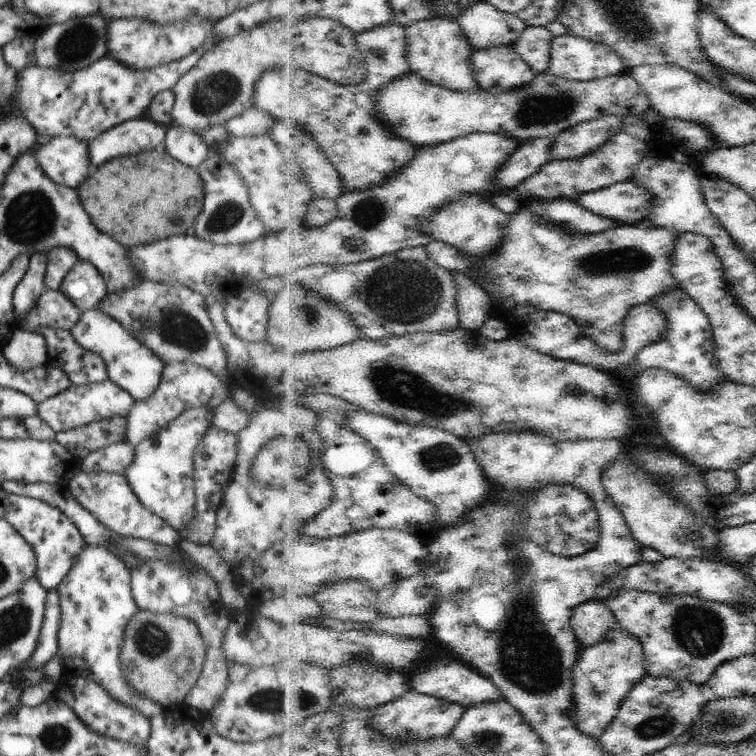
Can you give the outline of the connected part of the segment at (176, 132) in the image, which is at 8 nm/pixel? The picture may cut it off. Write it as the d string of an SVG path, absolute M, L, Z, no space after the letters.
M174 124L167 126L164 146L170 156L192 166L193 169L197 169L209 153L208 147L200 136L190 129Z

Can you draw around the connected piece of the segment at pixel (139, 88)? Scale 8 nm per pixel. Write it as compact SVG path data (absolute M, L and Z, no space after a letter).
M206 40L206 47L199 46L182 58L156 68L136 70L120 64L112 56L104 56L98 62L78 72L62 72L58 68L40 68L35 64L18 71L16 80L16 110L36 130L39 141L54 137L76 137L83 141L94 140L104 130L123 122L145 117L150 102L156 94L171 90L183 74L186 74L202 58L205 50L215 43Z

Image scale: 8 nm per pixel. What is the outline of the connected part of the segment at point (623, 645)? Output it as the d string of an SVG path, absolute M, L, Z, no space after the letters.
M620 629L610 632L606 640L596 646L584 648L580 660L574 670L574 704L576 704L576 726L596 738L602 740L606 730L612 726L616 716L622 710L622 704L632 690L644 682L649 675L645 646L632 636L628 630Z

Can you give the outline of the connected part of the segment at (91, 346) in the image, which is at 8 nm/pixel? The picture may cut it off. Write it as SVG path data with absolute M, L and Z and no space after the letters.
M90 309L81 313L78 324L69 330L74 340L88 352L99 354L106 364L108 378L127 390L136 402L152 396L162 380L162 360L141 342L138 342L117 320L100 310Z

